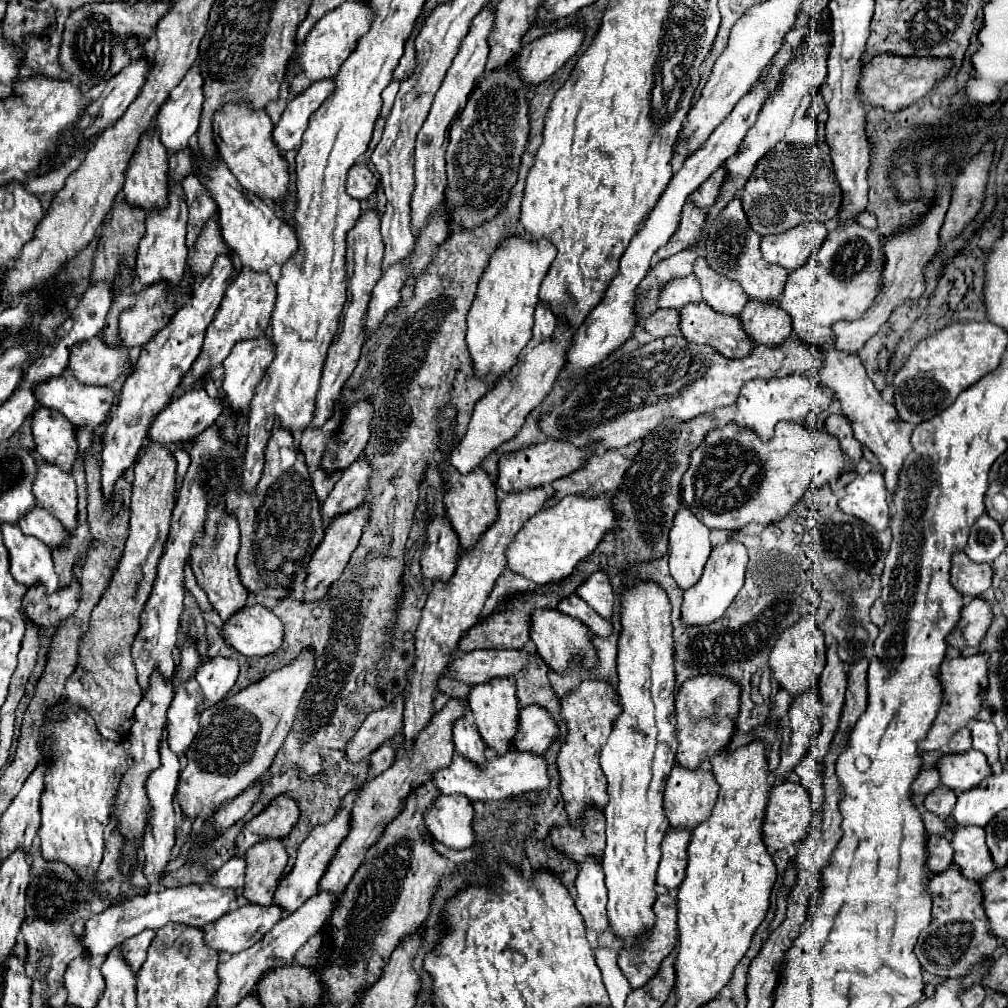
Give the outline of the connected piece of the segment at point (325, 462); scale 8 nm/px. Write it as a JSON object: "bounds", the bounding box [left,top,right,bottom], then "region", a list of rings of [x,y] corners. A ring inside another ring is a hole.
{"bounds":[318,401,374,477],"region":[[[356,401],[352,405],[346,417],[346,429],[342,429],[342,441],[338,441],[338,445],[326,445],[322,453],[318,467],[324,475],[330,477],[336,471],[344,471],[362,455],[372,433],[374,417],[374,407],[368,401]],[[330,453],[334,453],[334,457],[330,457]],[[326,469],[334,469],[334,473],[326,473]]]}

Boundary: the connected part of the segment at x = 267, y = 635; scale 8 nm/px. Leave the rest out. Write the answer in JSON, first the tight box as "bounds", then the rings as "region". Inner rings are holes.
{"bounds":[220,607,282,657],"region":[[[246,607],[220,627],[220,635],[232,651],[246,657],[264,657],[282,645],[282,621],[266,607]]]}

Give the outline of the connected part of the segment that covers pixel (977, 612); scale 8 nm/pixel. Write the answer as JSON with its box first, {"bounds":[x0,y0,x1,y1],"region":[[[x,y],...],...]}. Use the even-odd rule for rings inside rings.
{"bounds":[958,599,992,647],"region":[[[970,599],[962,607],[962,617],[958,623],[958,627],[962,631],[960,647],[978,647],[980,645],[984,633],[988,631],[990,623],[992,623],[990,615],[992,615],[992,609],[982,599]]]}

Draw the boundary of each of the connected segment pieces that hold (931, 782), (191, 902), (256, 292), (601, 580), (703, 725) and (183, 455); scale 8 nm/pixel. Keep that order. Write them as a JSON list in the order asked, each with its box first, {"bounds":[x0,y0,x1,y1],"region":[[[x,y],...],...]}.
[{"bounds":[910,769,940,805],"region":[[[928,769],[928,771],[922,771],[916,779],[914,779],[914,785],[912,785],[912,789],[910,789],[910,793],[912,793],[912,801],[914,801],[914,805],[922,805],[922,801],[924,801],[924,797],[926,797],[926,793],[930,793],[932,789],[936,789],[940,785],[940,775],[938,775],[938,771],[936,769]]]},{"bounds":[82,883,238,957],"region":[[[194,883],[182,887],[170,887],[164,889],[162,893],[146,893],[146,895],[130,897],[86,921],[86,935],[82,939],[84,953],[88,953],[90,957],[104,957],[106,953],[110,953],[110,949],[118,947],[124,939],[138,935],[144,929],[158,931],[166,923],[204,927],[220,919],[224,913],[228,913],[228,909],[236,905],[236,897],[238,895],[234,889],[218,889],[212,885],[198,887]]]},{"bounds":[180,267,276,391],"region":[[[242,267],[238,271],[236,279],[228,285],[226,295],[222,299],[222,305],[220,305],[220,309],[218,309],[218,313],[216,313],[216,317],[210,323],[210,329],[206,333],[202,353],[194,361],[194,365],[186,373],[186,377],[182,379],[180,391],[188,391],[188,389],[192,389],[194,381],[202,381],[202,377],[212,367],[218,367],[224,361],[224,357],[232,351],[232,347],[238,341],[262,335],[266,331],[266,327],[270,325],[270,313],[274,309],[274,301],[276,301],[276,285],[272,283],[270,275],[268,273],[254,273],[254,269]]]},{"bounds":[576,571,614,619],"region":[[[598,571],[594,575],[590,575],[576,593],[582,601],[586,601],[586,605],[590,605],[596,613],[600,613],[604,619],[612,617],[612,605],[614,605],[614,591],[608,583],[606,573]]]},{"bounds":[676,675,740,769],"region":[[[700,675],[690,677],[676,693],[676,721],[678,721],[678,751],[676,759],[686,769],[698,769],[702,761],[726,749],[740,713],[740,685],[730,677]]]},{"bounds":[174,445,190,494],"region":[[[180,445],[176,452],[174,453],[174,457],[177,462],[177,468],[176,468],[176,473],[177,473],[177,478],[176,478],[176,492],[177,494],[180,491],[180,488],[182,486],[182,482],[184,479],[184,476],[188,470],[188,467],[190,465],[190,455],[189,453],[183,449],[183,446]]]}]

